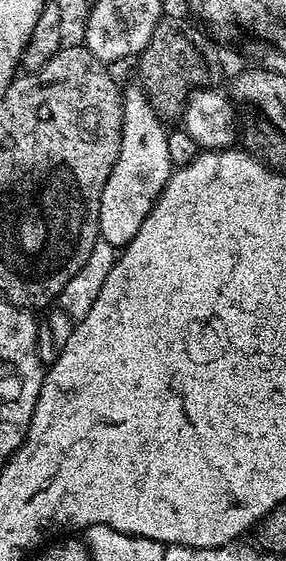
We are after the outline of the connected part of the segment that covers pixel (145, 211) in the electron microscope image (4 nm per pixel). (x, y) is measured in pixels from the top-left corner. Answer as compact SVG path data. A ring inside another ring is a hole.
M139 85L126 86L121 108L123 125L119 157L115 161L115 169L111 169L111 177L107 177L107 185L103 185L103 197L99 205L100 238L116 249L125 248L139 233L171 174L167 157L167 127L155 109L151 109L145 90Z

